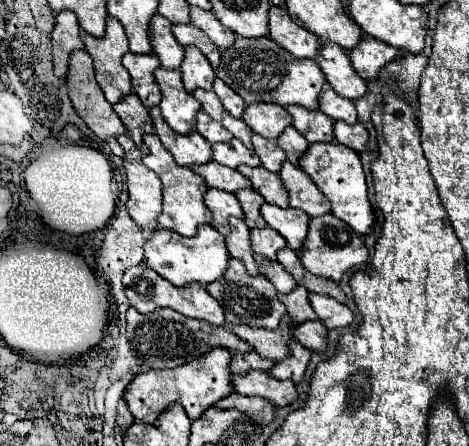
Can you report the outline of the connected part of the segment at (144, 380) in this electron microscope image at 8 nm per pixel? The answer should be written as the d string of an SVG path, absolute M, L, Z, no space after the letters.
M219 346L219 348L213 348L213 350L201 354L199 358L195 358L195 360L191 360L191 362L179 366L179 368L173 368L173 370L163 368L163 370L141 372L127 386L125 402L127 402L131 414L135 416L137 422L141 420L141 422L147 422L147 424L157 424L159 414L175 402L185 408L185 412L191 420L195 420L209 406L213 406L217 400L221 400L221 398L225 398L227 394L233 392L229 360L231 360L229 350Z

